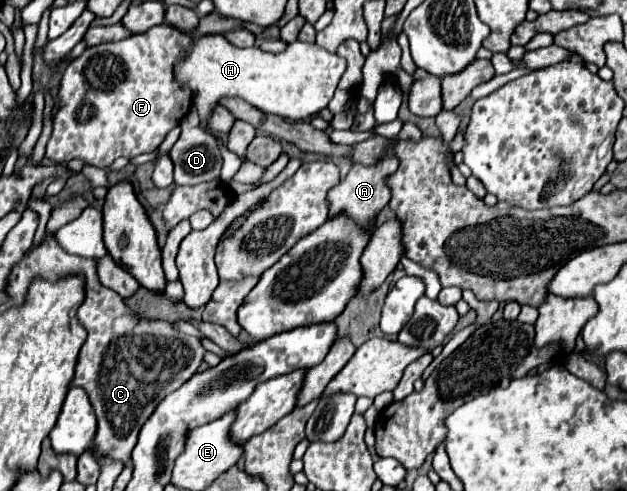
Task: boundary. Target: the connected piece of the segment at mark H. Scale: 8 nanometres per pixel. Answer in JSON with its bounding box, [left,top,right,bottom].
[176,35,346,127]

